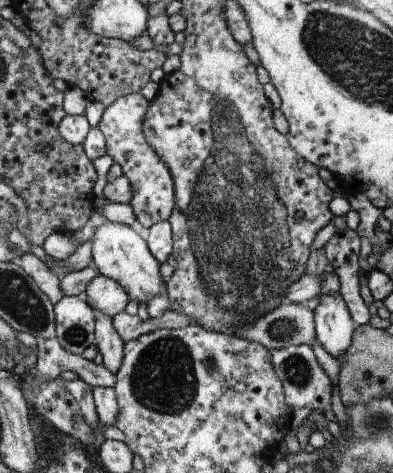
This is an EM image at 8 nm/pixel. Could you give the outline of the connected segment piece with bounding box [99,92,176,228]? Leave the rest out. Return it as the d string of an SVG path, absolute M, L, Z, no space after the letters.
M132 93L114 101L106 107L99 127L105 136L106 152L115 163L120 164L123 174L132 187L131 205L137 220L150 228L160 220L169 220L176 207L176 189L173 175L168 165L154 152L145 139L142 130L145 116L148 114L149 100L142 93Z

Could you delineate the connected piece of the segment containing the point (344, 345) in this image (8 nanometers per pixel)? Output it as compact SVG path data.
M332 291L319 298L319 306L314 311L315 333L324 350L339 359L351 345L356 324L353 322L349 308L339 291Z

